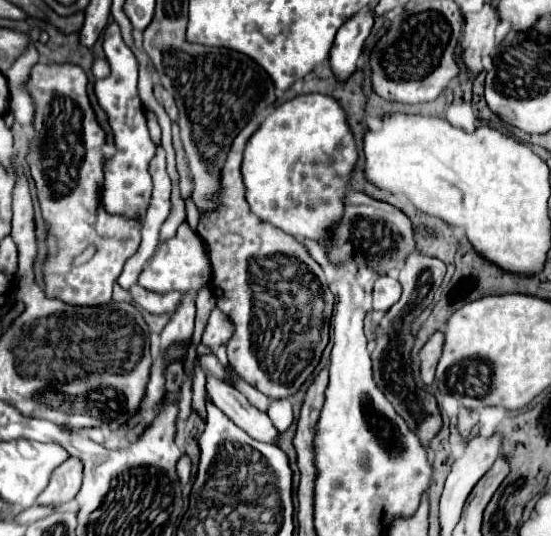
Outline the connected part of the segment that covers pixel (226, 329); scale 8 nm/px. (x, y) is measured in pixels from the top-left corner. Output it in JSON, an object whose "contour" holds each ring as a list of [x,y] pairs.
{"contour":[[[213,309],[209,313],[207,325],[205,325],[205,333],[203,333],[203,345],[209,349],[215,349],[217,345],[225,345],[233,335],[233,325],[231,321],[219,311]]]}

